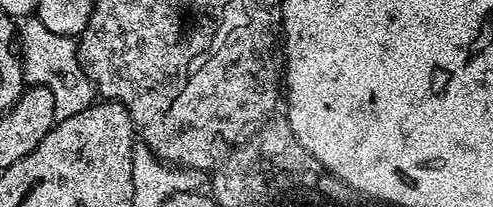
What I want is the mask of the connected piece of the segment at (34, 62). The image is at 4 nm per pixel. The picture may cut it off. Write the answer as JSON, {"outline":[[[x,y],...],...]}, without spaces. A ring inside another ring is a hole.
{"outline":[[[35,18],[27,19],[23,24],[18,32],[18,46],[25,83],[46,88],[54,94],[57,121],[70,118],[88,108],[95,101],[96,91],[88,73],[81,68],[77,41],[71,36],[48,30]]]}

